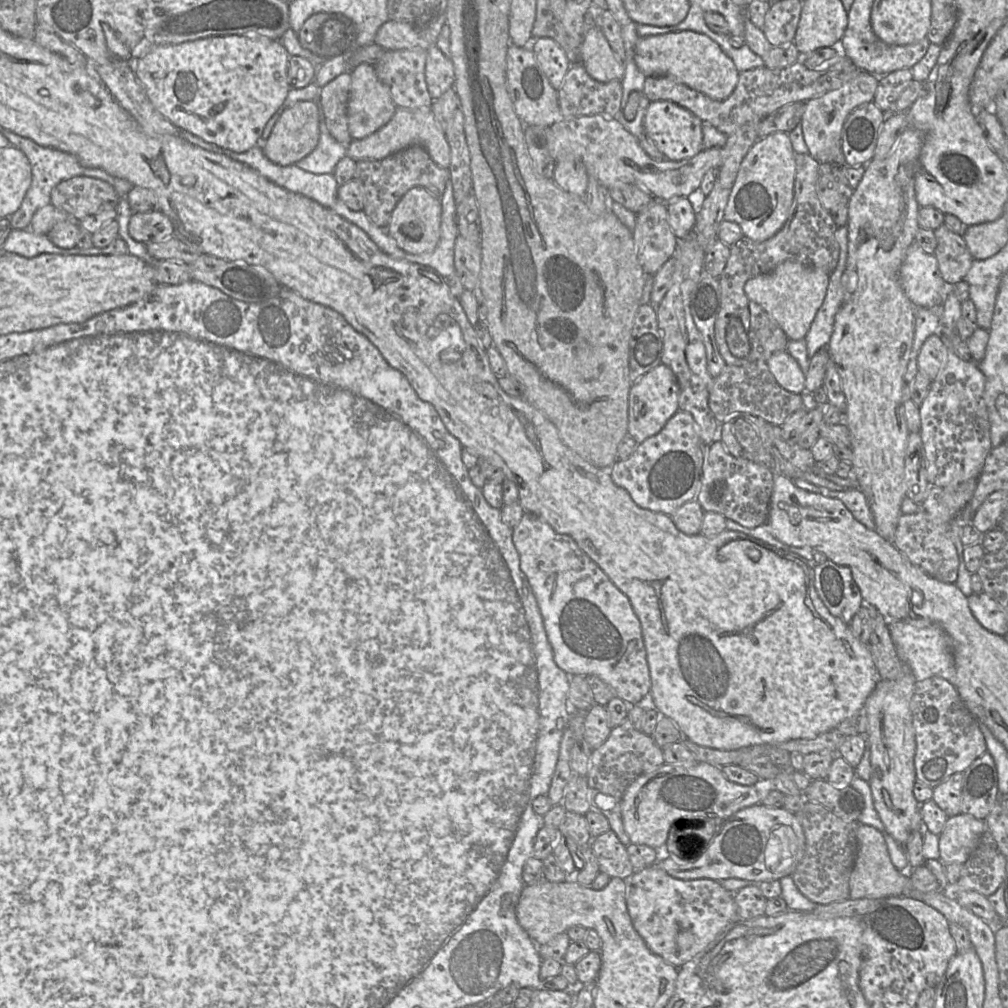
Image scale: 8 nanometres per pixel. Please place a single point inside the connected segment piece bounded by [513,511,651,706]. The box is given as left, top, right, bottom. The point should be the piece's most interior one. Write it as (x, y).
(593, 629)

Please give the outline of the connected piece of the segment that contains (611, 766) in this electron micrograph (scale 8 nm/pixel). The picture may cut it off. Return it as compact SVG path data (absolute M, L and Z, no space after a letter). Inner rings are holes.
M628 717L619 726L612 728L607 740L592 752L587 774L591 811L603 814L608 819L611 830L627 847L631 841L624 829L621 814L622 797L633 781L643 774L656 770L664 763L663 748L655 743L652 736L646 735L642 730L636 730ZM598 793L612 795L615 798L615 807L612 810L602 810L597 807L595 796Z

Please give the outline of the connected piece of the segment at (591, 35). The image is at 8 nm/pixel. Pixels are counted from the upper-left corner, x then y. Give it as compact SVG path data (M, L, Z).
M593 25L587 27L580 46L580 64L594 80L607 83L624 75L625 64L614 55L602 31Z

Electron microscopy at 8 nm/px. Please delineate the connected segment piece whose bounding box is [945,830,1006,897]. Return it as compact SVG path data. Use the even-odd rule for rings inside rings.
M986 830L968 860L962 864L945 865L945 874L953 890L976 891L985 897L996 892L1006 876L1006 857L1000 852L991 832Z

